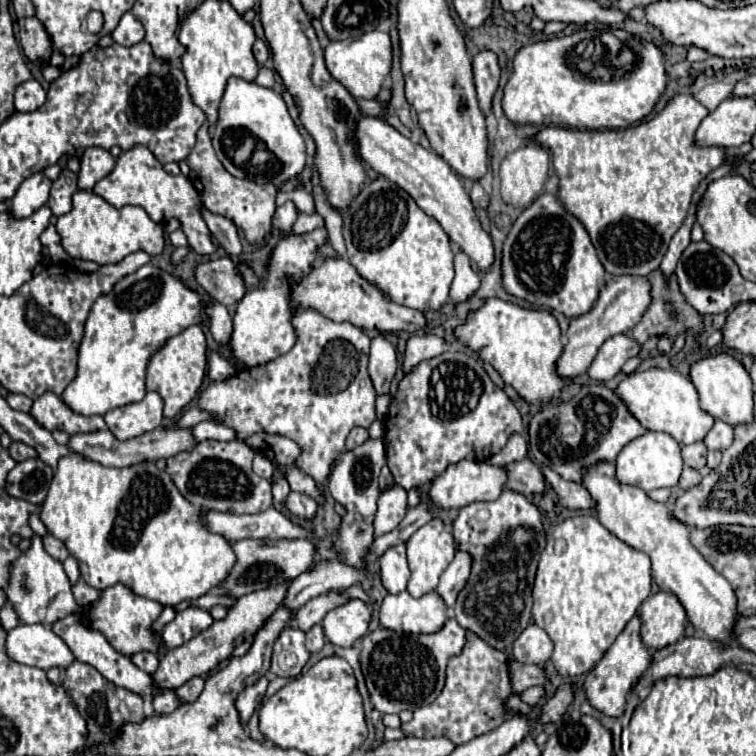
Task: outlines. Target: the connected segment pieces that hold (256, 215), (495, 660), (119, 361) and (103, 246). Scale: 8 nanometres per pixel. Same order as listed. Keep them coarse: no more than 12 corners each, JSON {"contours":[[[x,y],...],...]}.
{"contours":[[[208,125],[186,157],[202,205],[264,241],[276,187],[232,177]],[[468,633],[438,699],[402,729],[452,743],[492,731],[512,695],[508,651]],[[150,263],[90,309],[80,415],[142,401],[150,355],[204,323],[202,297]],[[76,191],[58,217],[70,257],[120,263],[164,249],[164,229],[142,207],[116,209]]]}

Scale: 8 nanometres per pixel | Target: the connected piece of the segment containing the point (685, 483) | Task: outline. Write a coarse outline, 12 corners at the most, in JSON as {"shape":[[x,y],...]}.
{"shape":[[686,467],[680,475],[680,489],[690,489],[700,483],[700,473]]}

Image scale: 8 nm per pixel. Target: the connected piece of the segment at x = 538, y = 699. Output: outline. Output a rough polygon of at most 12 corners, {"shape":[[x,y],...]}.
{"shape":[[530,687],[520,697],[534,707],[544,699],[544,687]]}

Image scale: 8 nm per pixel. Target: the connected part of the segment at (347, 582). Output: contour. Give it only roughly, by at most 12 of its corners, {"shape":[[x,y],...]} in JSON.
{"shape":[[334,561],[292,581],[282,607],[290,611],[322,593],[348,589],[364,573]]}

